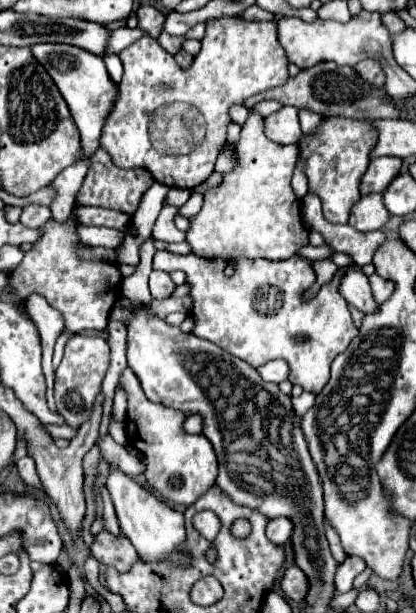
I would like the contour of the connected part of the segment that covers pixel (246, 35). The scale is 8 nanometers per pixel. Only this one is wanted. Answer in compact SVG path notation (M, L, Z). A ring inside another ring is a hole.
M223 16L223 18L207 20L207 32L205 32L205 38L201 40L201 50L193 58L191 66L185 70L175 62L173 54L169 54L165 48L161 48L159 42L153 38L137 40L133 46L121 50L119 58L121 58L123 68L125 68L123 80L119 84L121 96L119 96L117 104L113 106L113 114L109 114L109 122L105 124L105 130L101 136L101 148L105 148L111 154L111 160L117 166L147 166L151 176L169 188L193 190L195 186L203 184L209 178L209 174L215 170L215 158L221 150L221 144L225 142L227 126L231 122L229 108L233 104L245 104L245 100L249 96L255 96L255 94L265 92L267 88L285 84L289 78L289 74L287 74L289 60L285 56L283 46L279 44L275 22L247 22L247 20L241 20L237 16L231 16L231 18ZM169 102L191 102L193 106L199 108L199 112L205 116L205 122L207 122L207 136L203 138L201 146L195 148L193 152L185 154L185 156L159 154L149 142L149 134L147 134L149 116L159 106L169 104Z

